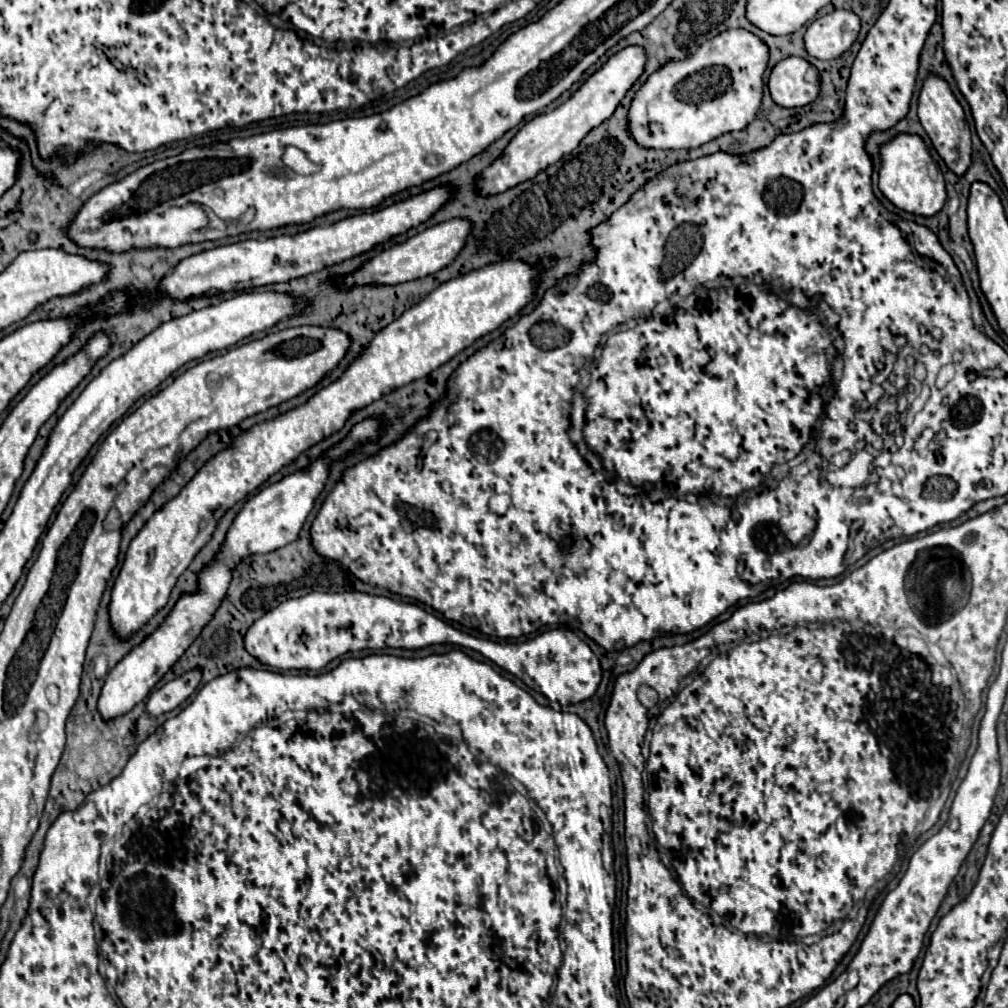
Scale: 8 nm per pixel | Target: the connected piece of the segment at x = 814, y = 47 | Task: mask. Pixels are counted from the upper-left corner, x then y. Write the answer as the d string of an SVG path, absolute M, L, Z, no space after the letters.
M835 10L817 18L805 32L803 42L809 56L819 60L833 60L841 56L859 34L859 18L851 10Z

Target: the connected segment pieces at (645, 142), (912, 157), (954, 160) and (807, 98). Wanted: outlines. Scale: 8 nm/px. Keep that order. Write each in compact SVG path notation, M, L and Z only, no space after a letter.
M727 30L703 42L691 56L669 60L635 92L629 116L629 136L641 148L679 150L699 148L721 134L743 130L761 104L767 46L747 30Z
M897 134L889 142L881 144L881 170L879 170L879 190L885 194L889 202L897 208L919 214L919 216L935 216L947 198L943 172L937 162L931 158L925 142L917 134Z
M931 72L921 88L919 94L919 120L929 134L935 150L939 156L945 160L945 164L957 174L965 174L967 168L971 166L971 134L969 134L969 124L965 122L965 112L961 104L957 102L955 94L951 92L949 84L935 72Z
M789 56L773 66L767 86L775 104L783 108L805 106L819 94L819 72L807 60Z

